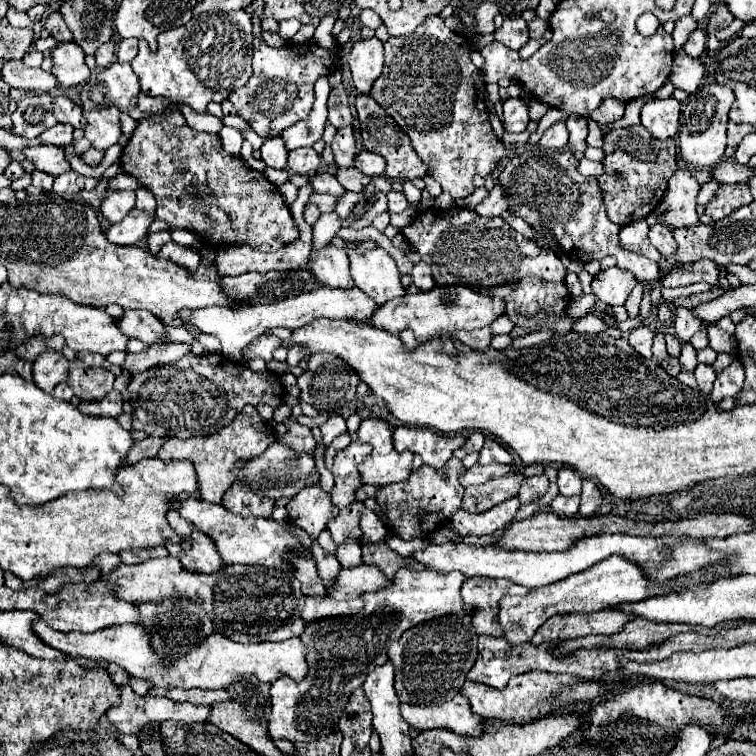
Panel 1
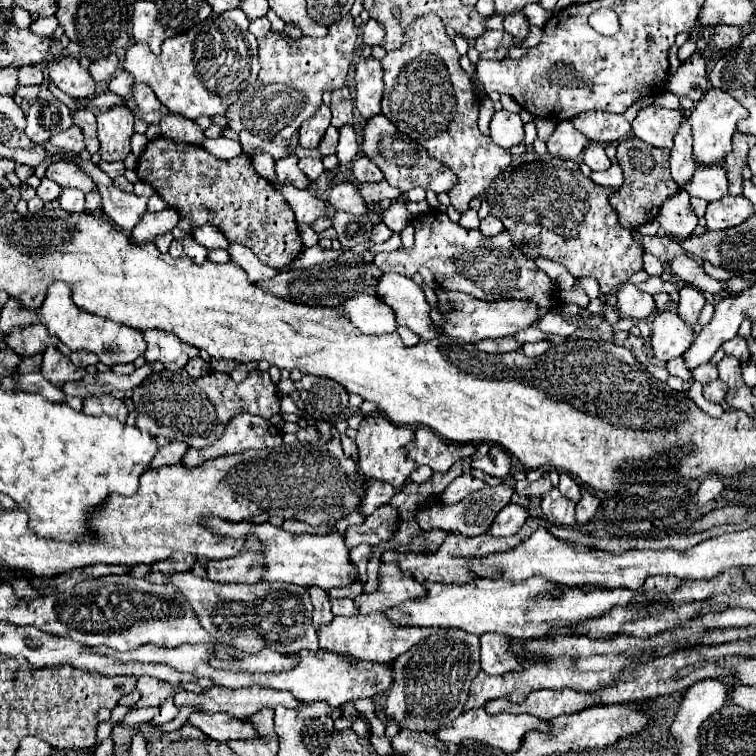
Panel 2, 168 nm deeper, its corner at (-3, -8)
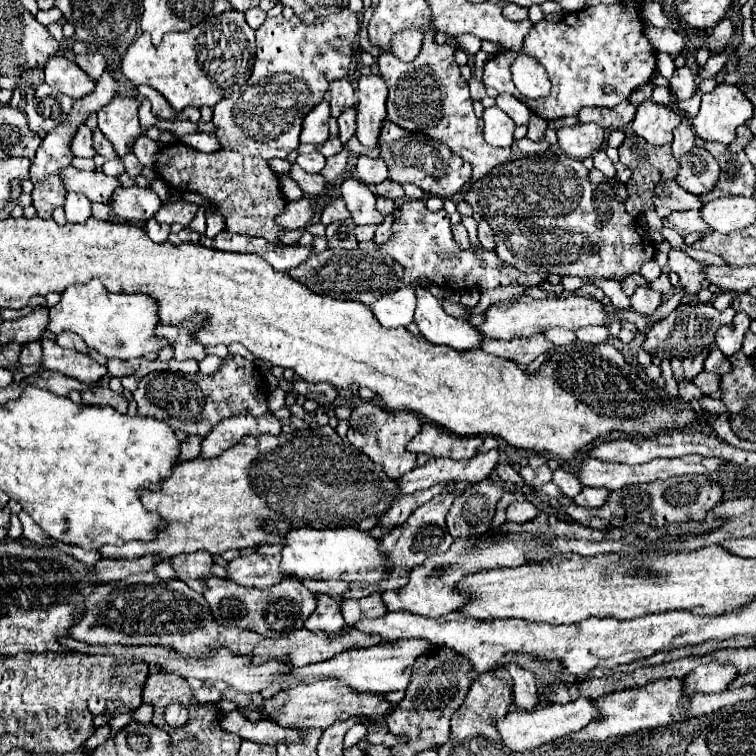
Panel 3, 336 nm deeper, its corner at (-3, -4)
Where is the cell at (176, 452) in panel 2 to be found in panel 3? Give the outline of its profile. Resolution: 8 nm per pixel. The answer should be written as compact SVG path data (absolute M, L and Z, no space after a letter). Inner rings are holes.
M188 436L188 438L180 444L178 460L184 462L184 460L198 458L198 454L200 454L200 442L202 442L202 436Z

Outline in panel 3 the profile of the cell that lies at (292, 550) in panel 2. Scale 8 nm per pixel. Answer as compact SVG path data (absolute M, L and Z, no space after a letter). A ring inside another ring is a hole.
M296 528L286 536L280 570L296 580L344 580L376 584L384 580L388 564L378 552L378 540L356 528Z

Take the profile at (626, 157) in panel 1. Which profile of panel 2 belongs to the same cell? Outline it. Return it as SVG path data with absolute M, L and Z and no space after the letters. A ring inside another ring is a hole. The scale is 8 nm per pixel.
M628 138L618 144L616 158L624 170L624 184L622 184L622 188L616 190L616 194L612 194L610 204L618 210L620 224L624 228L636 228L646 222L652 222L658 216L660 206L680 190L680 186L672 180L670 172L668 172L670 150L652 148L650 144L644 144L640 140L636 144L634 138Z

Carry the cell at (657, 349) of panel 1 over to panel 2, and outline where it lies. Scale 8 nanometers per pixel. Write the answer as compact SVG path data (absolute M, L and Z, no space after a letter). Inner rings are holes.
M674 310L660 312L652 322L652 350L662 362L682 356L694 342L694 328L688 326Z

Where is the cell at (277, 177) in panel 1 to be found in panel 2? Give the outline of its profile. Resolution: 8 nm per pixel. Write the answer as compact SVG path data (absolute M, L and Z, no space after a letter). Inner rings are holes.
M274 182L274 186L284 194L284 198L288 200L290 208L296 214L296 222L300 224L312 224L316 218L326 214L326 204L322 200L318 200L316 196L312 196L308 190L298 190L290 184L282 186L280 182Z

